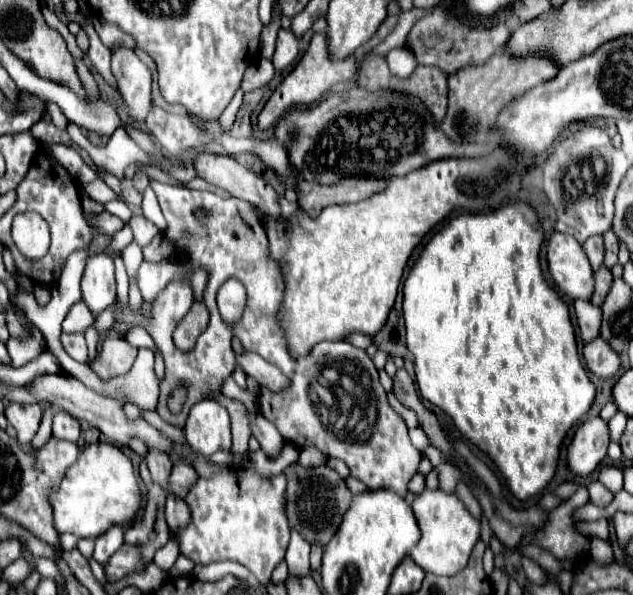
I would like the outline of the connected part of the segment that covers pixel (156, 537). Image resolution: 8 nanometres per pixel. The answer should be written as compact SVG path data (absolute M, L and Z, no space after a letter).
M152 485L146 495L146 507L142 517L134 521L134 525L124 535L126 543L142 545L142 555L146 563L152 561L156 549L166 545L170 537L170 527L166 525L164 519L164 501L166 501L166 493L162 491L162 487Z

